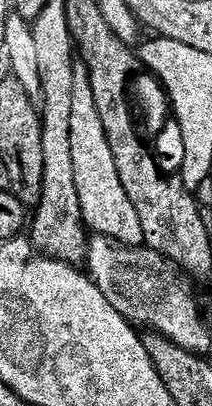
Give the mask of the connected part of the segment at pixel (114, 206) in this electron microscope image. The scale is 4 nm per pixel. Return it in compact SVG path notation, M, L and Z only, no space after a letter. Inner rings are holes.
M85 67L75 68L75 91L71 93L71 99L71 163L75 163L75 188L79 190L85 224L94 234L110 237L119 245L144 246L143 226L131 199L127 199L127 191L123 191L119 171L115 171L115 155L111 155L111 143L107 143L107 131L103 131L103 118L99 116L99 107L95 107L95 91L91 89L89 71Z

